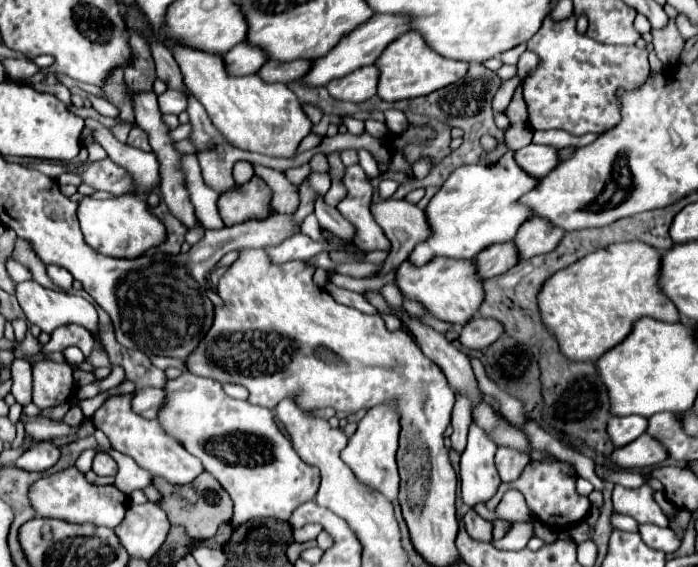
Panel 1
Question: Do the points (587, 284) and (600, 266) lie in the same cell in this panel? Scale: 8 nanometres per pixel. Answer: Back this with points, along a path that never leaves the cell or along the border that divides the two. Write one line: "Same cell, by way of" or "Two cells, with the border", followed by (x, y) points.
Same cell, by way of (590, 273)

